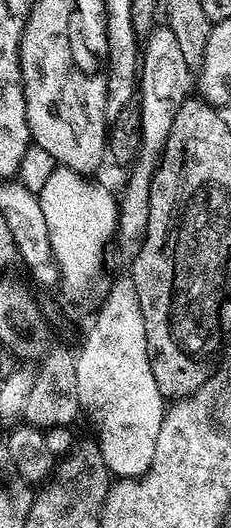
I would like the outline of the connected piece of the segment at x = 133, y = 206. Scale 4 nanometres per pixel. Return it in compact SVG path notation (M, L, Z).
M158 25L147 37L141 47L141 64L139 67L139 111L137 122L141 143L136 158L130 166L130 175L118 196L117 230L115 241L119 243L127 259L138 255L148 234L150 221L151 181L161 164L162 153L166 147L167 136L179 109L185 104L193 89L193 71L184 60L180 46L176 43L175 33L164 25Z

